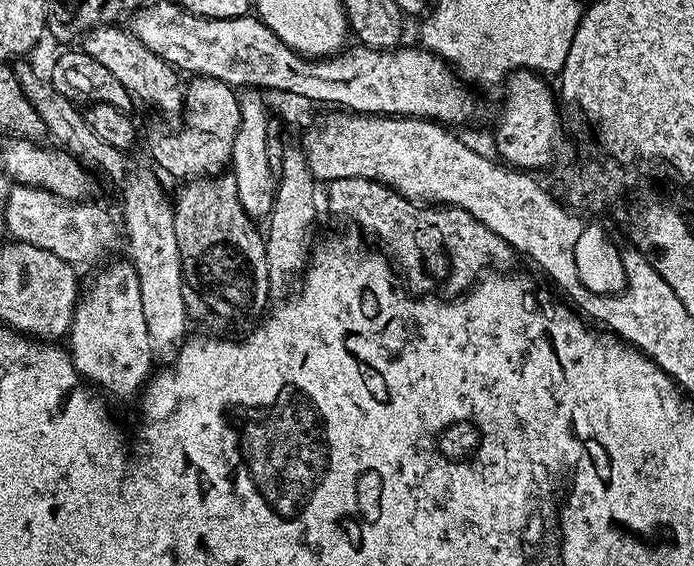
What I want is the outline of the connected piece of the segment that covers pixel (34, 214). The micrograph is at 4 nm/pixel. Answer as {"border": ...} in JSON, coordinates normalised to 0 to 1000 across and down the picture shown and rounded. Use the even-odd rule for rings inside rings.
{"border":[[[19,323],[12,336],[3,389],[19,426],[72,442],[72,449],[84,449],[84,456],[105,470],[143,468],[151,458],[148,452],[167,431],[170,396],[156,383],[153,369],[133,359],[91,353],[76,339]]]}

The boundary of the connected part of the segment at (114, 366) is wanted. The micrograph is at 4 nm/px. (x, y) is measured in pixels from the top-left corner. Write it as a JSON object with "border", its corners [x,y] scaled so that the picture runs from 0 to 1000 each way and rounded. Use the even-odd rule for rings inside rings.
{"border":[[[183,458],[154,466],[138,477],[146,481],[135,482],[115,511],[104,581],[98,585],[95,595],[95,620],[102,629],[112,661],[128,680],[137,682],[146,694],[157,693],[173,707],[184,707],[195,693],[197,698],[220,663],[222,617],[216,583],[210,576],[210,555],[205,555],[205,512],[199,505],[199,484],[193,470]]]}

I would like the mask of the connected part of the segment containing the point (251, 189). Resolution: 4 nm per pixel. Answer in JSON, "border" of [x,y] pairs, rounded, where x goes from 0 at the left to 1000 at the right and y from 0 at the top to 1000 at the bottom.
{"border":[[[352,159],[344,164],[346,214],[343,237],[337,244],[337,265],[331,307],[339,314],[343,329],[343,357],[362,385],[385,383],[392,371],[392,359],[398,353],[398,327],[395,300],[389,293],[389,279],[383,272],[383,237],[386,235],[386,184],[380,178],[382,164],[375,159]]]}

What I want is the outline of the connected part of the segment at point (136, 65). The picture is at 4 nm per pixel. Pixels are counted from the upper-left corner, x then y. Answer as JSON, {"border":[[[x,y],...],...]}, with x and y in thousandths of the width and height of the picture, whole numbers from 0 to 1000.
{"border":[[[148,42],[146,49],[137,49],[133,57],[121,58],[118,65],[118,88],[130,95],[130,102],[137,102],[146,117],[153,117],[176,152],[182,152],[184,164],[197,178],[215,184],[219,191],[226,191],[231,198],[258,200],[265,189],[267,150],[259,148],[261,129],[249,120],[222,88],[210,88],[205,74],[183,48],[167,42]]]}

